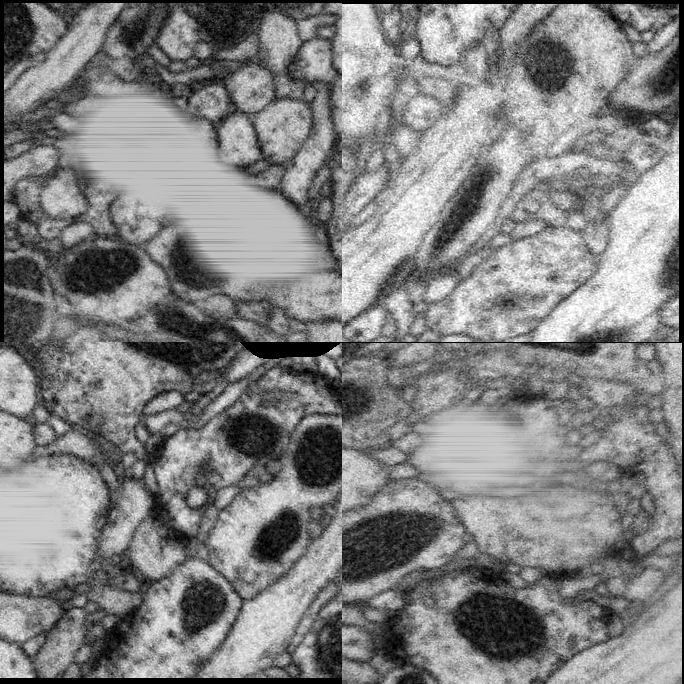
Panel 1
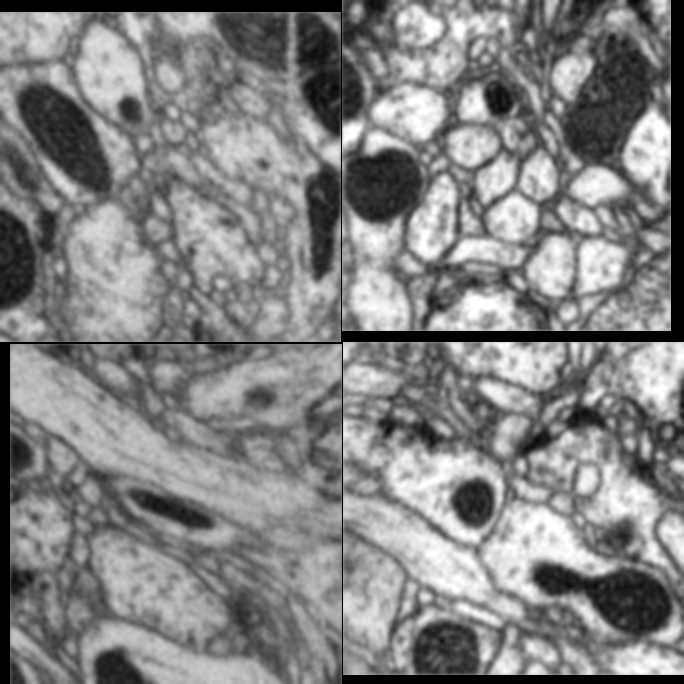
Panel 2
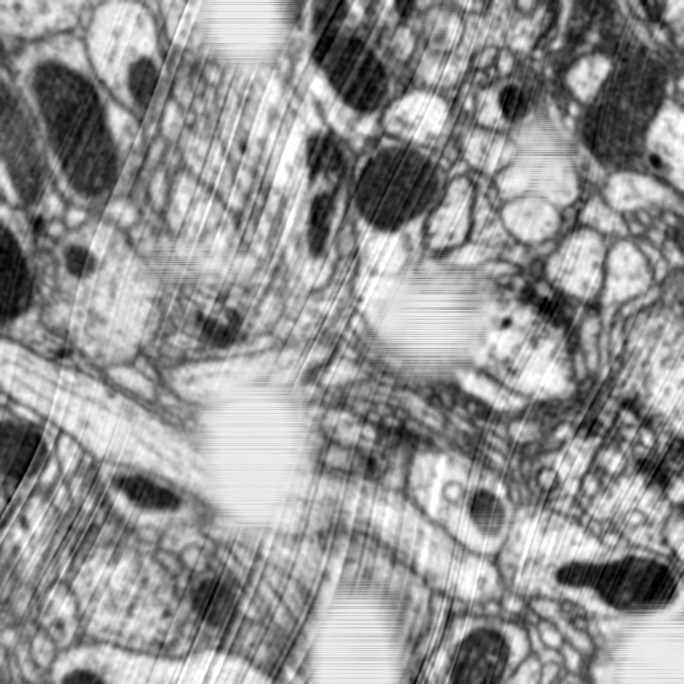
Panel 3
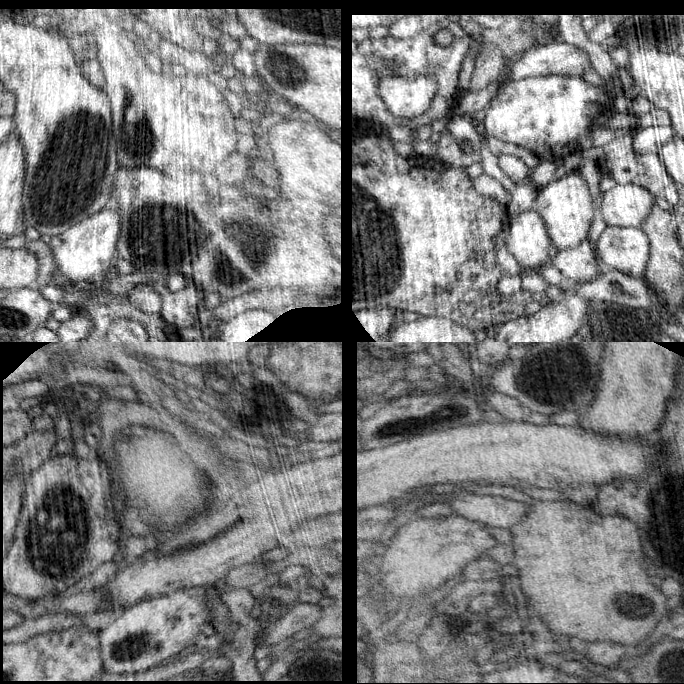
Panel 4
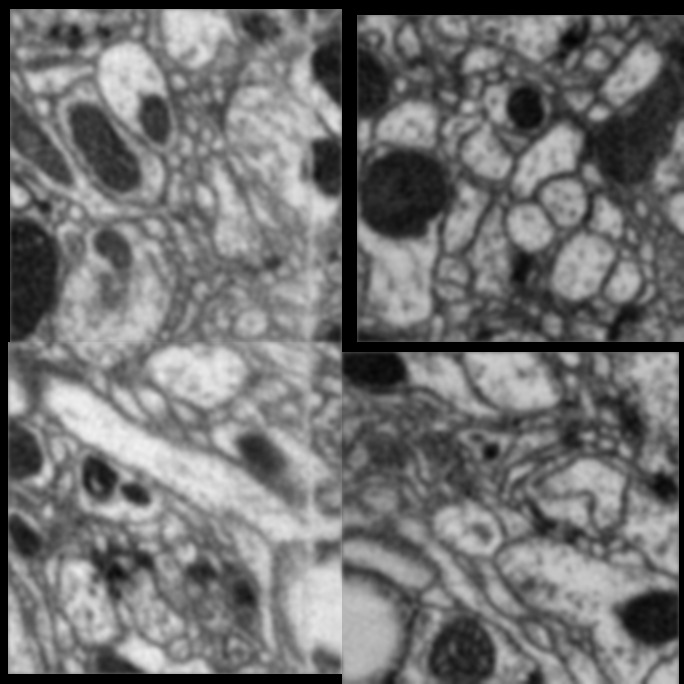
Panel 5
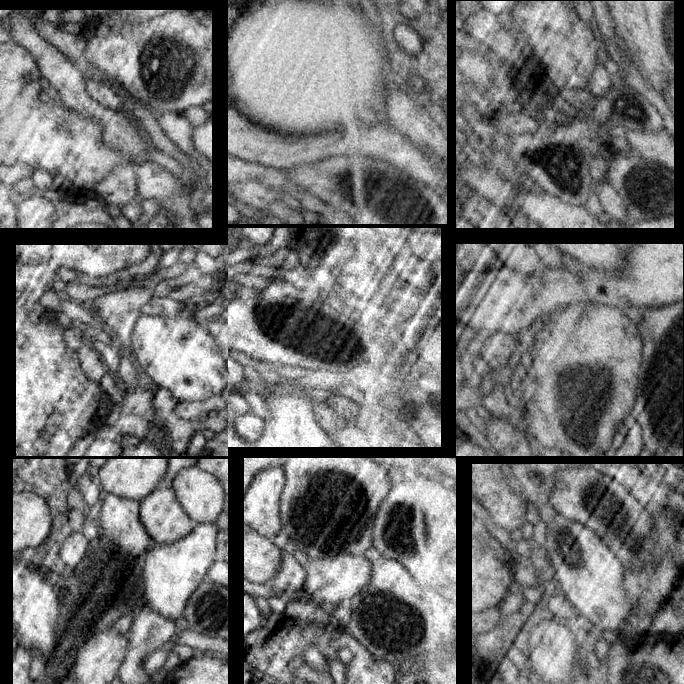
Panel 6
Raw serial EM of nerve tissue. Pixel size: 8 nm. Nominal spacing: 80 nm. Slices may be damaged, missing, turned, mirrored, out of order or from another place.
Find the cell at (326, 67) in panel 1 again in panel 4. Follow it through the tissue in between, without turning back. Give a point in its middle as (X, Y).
(579, 265)

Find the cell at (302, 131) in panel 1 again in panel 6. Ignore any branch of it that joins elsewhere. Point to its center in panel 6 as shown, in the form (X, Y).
(199, 495)

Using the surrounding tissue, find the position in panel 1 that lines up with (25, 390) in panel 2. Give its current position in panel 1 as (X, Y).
(647, 673)

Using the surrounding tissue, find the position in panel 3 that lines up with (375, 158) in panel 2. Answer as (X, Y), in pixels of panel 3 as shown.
(391, 162)

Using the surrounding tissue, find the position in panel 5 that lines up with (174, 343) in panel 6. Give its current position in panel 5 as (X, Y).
(517, 385)

